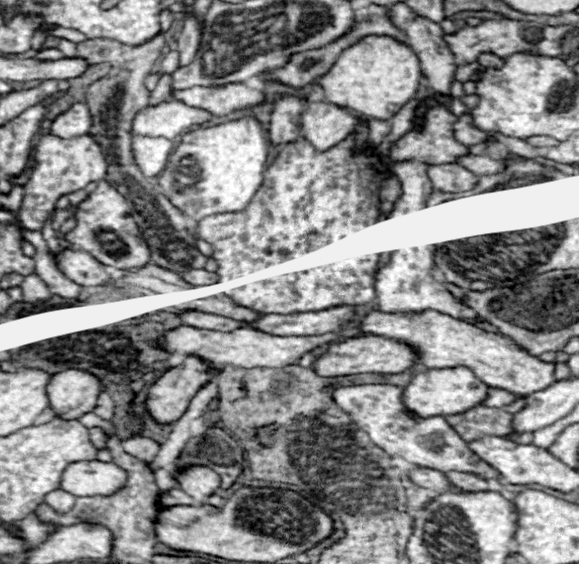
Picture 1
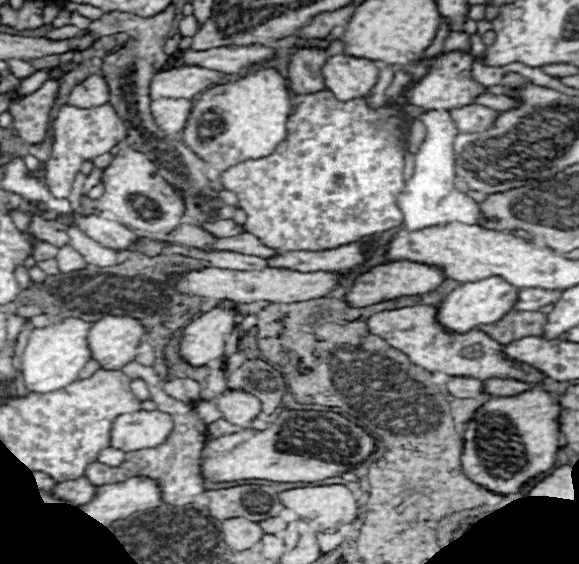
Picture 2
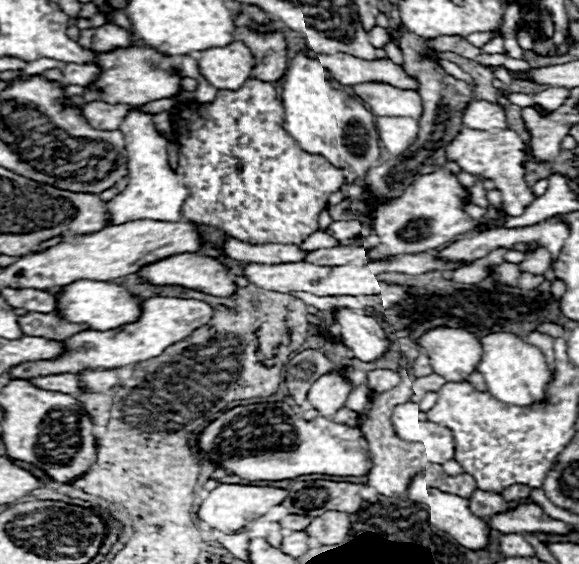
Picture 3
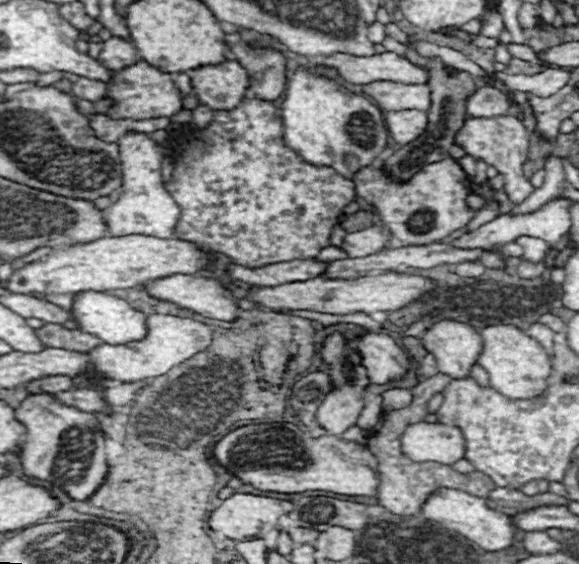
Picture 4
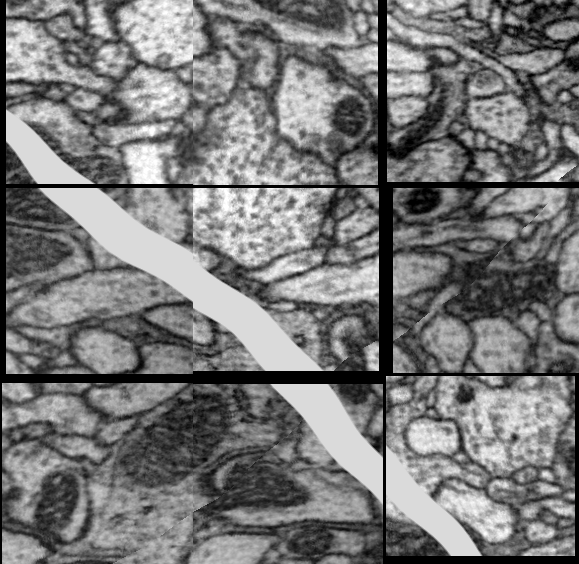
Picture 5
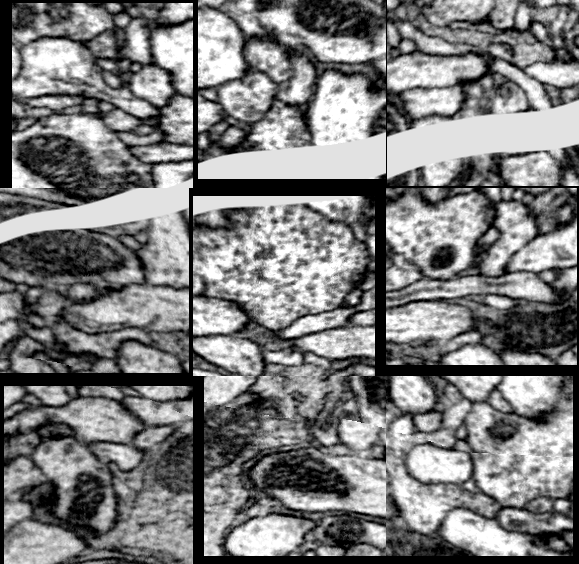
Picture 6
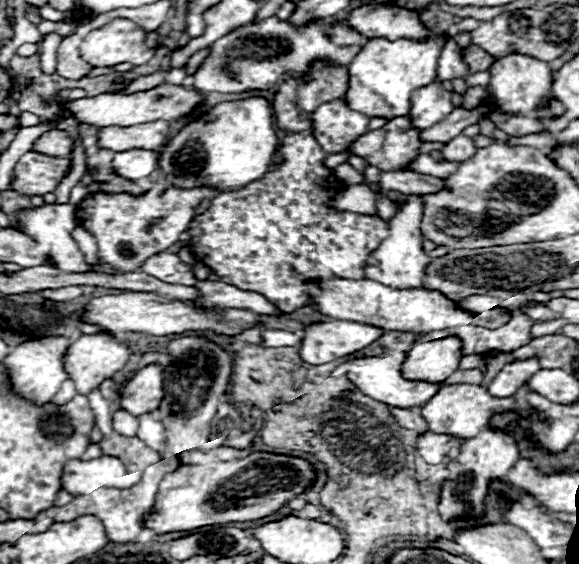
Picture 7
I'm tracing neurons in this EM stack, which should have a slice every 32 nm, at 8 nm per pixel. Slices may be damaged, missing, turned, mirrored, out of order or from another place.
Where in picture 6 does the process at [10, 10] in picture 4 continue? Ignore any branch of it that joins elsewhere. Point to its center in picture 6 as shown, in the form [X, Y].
[57, 67]

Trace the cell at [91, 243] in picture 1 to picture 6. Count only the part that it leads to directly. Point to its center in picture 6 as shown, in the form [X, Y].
[441, 236]

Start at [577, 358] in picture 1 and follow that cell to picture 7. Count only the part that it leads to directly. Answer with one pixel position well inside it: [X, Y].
[571, 309]

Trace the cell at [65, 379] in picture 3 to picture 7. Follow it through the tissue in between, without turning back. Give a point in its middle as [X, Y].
[432, 449]

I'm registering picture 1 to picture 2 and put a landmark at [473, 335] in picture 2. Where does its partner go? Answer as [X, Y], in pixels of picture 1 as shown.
[434, 423]

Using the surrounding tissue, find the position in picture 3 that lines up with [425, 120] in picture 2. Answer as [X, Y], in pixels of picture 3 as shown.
[152, 114]

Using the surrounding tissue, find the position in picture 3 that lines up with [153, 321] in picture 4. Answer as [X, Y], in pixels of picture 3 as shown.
[153, 304]

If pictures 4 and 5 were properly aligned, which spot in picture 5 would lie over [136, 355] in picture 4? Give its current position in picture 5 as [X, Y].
[122, 394]

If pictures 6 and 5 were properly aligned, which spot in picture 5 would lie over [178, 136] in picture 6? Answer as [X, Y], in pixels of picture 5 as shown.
[147, 113]

